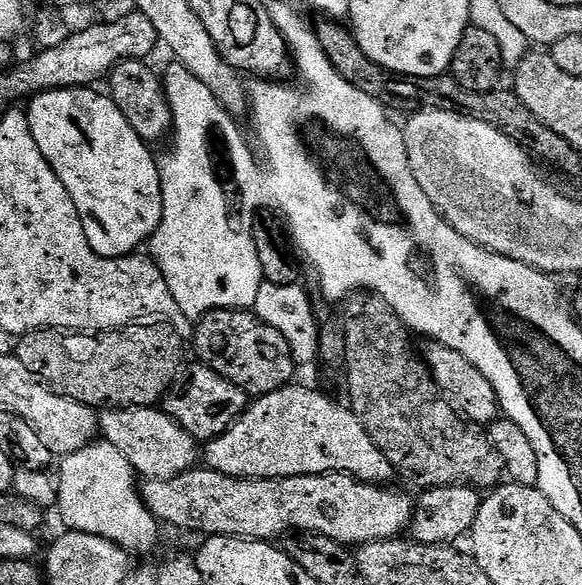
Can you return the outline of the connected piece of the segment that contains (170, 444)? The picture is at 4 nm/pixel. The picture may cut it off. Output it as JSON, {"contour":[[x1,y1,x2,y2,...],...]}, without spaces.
{"contour":[[108,407,99,414,99,419,103,440,113,444,129,460,141,478,170,479,197,464,196,438,178,427,178,423,174,423,174,419,170,419,159,408]]}

